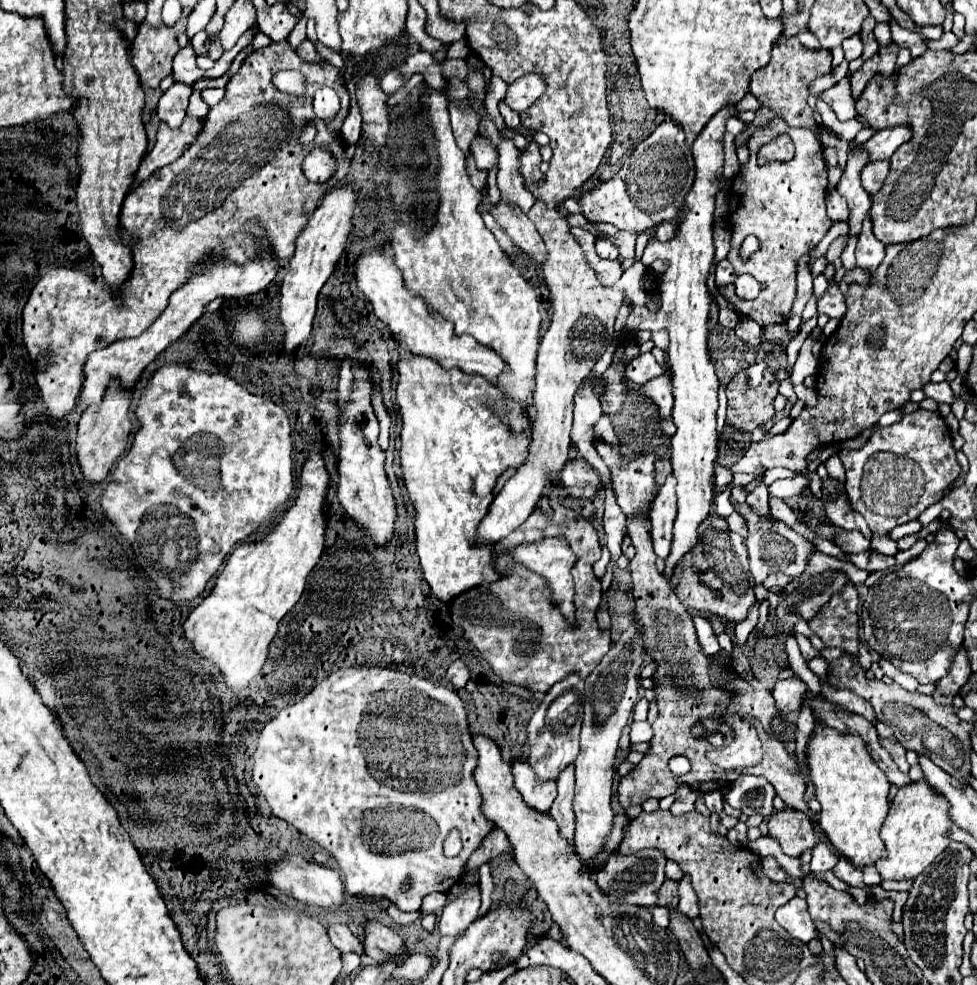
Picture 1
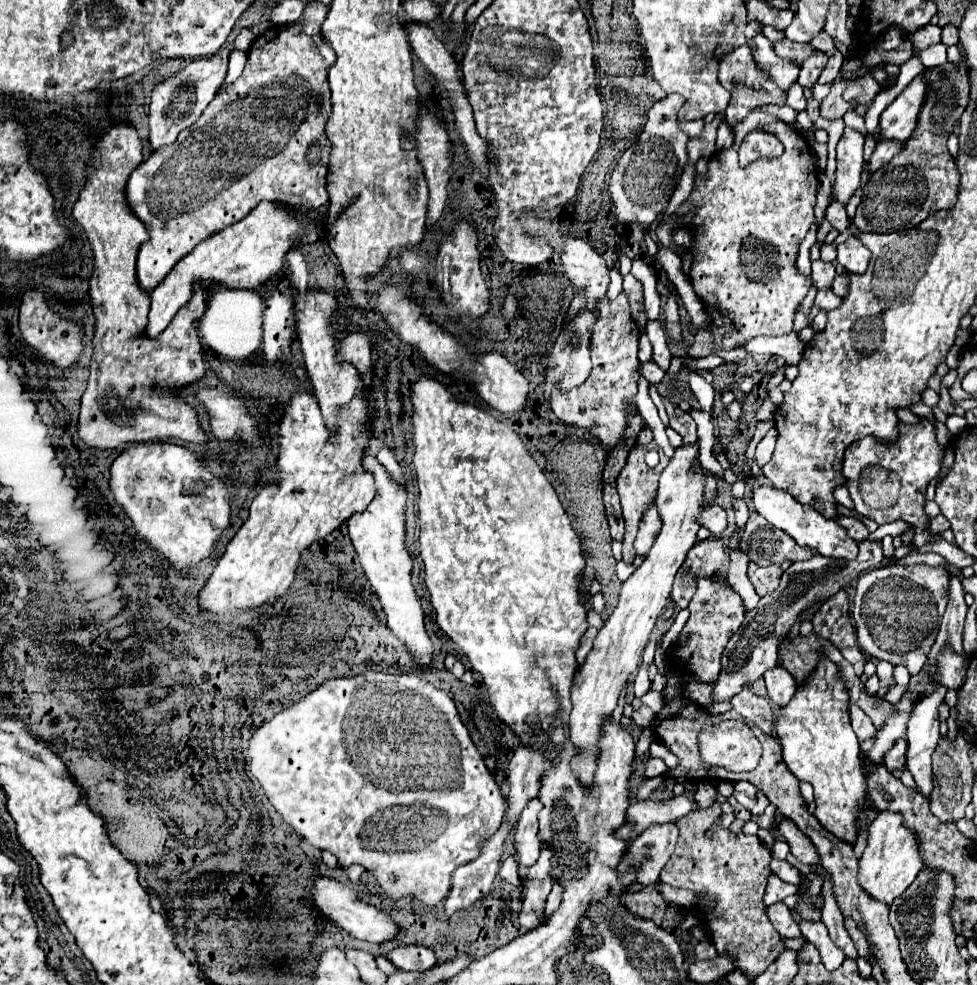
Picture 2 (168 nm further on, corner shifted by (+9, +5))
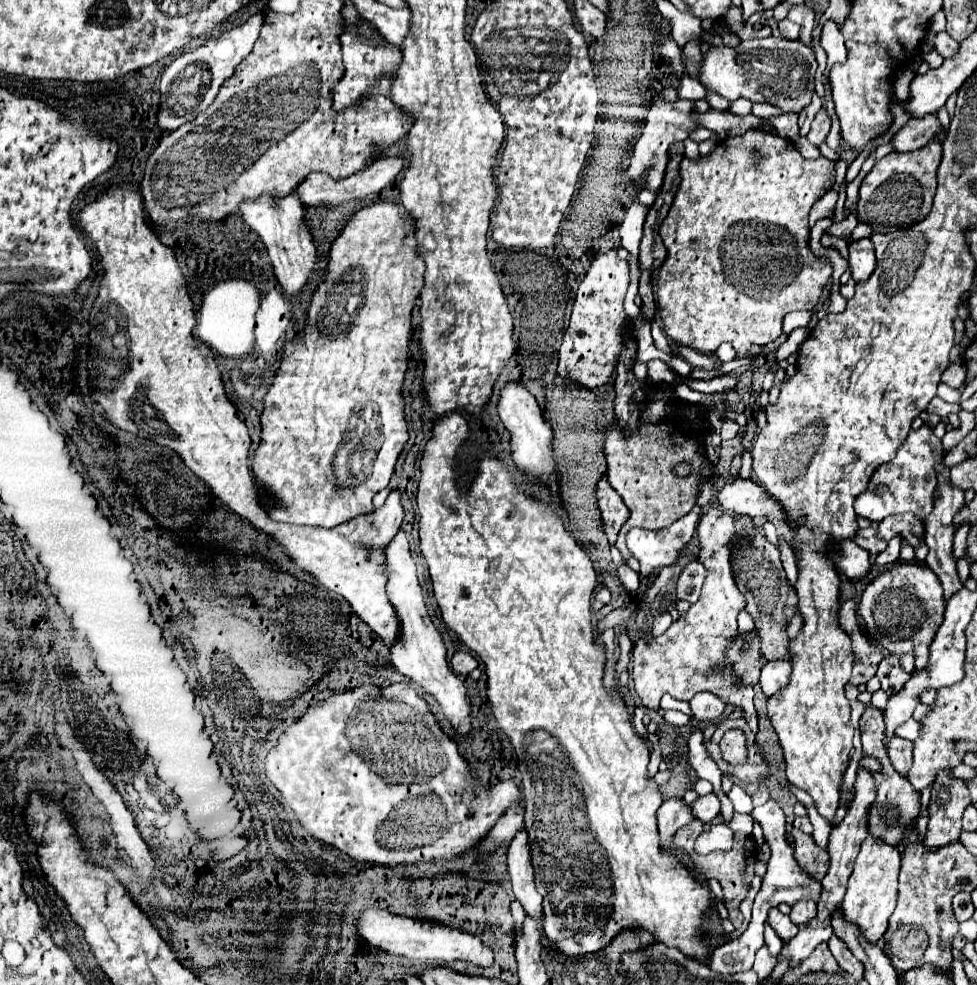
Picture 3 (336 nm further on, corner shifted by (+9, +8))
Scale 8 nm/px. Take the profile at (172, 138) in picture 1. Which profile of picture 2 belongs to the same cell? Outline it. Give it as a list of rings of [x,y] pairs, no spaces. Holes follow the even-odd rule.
[[[222,46],[214,56],[208,58],[194,58],[180,74],[174,78],[168,78],[160,82],[154,92],[152,92],[152,102],[150,102],[150,146],[152,150],[158,150],[162,146],[174,144],[178,134],[192,126],[204,108],[212,102],[214,94],[220,90],[224,76],[226,76],[226,64],[228,64],[228,54],[232,46]]]

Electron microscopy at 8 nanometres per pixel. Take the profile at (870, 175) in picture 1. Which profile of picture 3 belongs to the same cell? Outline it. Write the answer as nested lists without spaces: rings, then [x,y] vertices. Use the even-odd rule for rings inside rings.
[[[934,113],[920,117],[920,119],[910,119],[892,139],[892,147],[896,151],[916,151],[928,145],[930,141],[938,139],[940,143],[946,137],[946,129],[940,125],[938,117]]]

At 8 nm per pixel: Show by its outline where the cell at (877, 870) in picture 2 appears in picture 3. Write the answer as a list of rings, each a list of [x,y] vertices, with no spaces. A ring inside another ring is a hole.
[[[866,837],[856,857],[854,871],[848,879],[848,891],[842,901],[842,915],[848,923],[856,925],[868,943],[878,943],[886,933],[886,921],[894,913],[894,901],[898,899],[898,869],[900,853],[898,847],[886,845],[874,837]]]

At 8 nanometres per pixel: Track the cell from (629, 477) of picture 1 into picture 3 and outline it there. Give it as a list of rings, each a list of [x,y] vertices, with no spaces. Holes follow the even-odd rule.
[[[610,249],[608,253],[598,255],[598,261],[592,261],[586,277],[578,287],[570,325],[558,351],[558,375],[564,379],[574,379],[590,389],[602,387],[616,371],[618,353],[622,351],[622,333],[628,321],[624,311],[624,295],[628,289],[630,269],[628,263],[616,255],[616,251],[618,249]]]

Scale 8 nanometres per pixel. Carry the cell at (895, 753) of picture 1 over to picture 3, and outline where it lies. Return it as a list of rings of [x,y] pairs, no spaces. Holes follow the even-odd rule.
[[[892,737],[890,743],[888,743],[888,755],[890,755],[890,761],[892,761],[894,769],[902,777],[906,777],[908,771],[910,771],[910,765],[912,765],[912,741]]]

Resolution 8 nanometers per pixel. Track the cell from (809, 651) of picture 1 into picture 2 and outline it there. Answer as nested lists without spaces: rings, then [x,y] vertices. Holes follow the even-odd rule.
[[[776,666],[772,670],[768,670],[764,674],[766,680],[766,688],[768,688],[768,696],[776,706],[786,706],[792,696],[796,694],[796,680],[790,676],[790,672],[786,672],[786,668]]]

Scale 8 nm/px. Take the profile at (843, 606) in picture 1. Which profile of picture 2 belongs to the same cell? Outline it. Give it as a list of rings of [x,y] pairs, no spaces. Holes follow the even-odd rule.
[[[840,590],[832,598],[828,598],[820,610],[814,612],[812,616],[814,624],[814,634],[830,640],[838,650],[844,654],[844,658],[854,666],[856,674],[860,676],[864,672],[866,656],[858,648],[856,642],[856,632],[852,626],[850,618],[850,604],[848,604],[848,594]]]

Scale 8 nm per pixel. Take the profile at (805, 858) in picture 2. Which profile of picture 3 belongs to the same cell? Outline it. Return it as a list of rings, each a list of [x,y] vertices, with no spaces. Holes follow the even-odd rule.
[[[800,829],[792,831],[796,847],[794,847],[794,857],[800,865],[800,869],[804,873],[808,873],[808,877],[812,877],[814,881],[822,881],[822,877],[828,873],[828,865],[830,865],[830,855],[820,849],[814,839],[806,833],[802,833]]]

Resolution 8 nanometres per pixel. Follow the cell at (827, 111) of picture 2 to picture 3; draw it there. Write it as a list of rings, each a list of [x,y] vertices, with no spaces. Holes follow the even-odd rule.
[[[820,111],[814,121],[812,121],[812,127],[810,127],[810,133],[806,135],[806,139],[814,145],[814,147],[820,147],[822,143],[826,143],[826,137],[830,133],[830,117]]]

